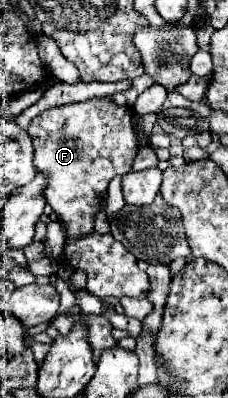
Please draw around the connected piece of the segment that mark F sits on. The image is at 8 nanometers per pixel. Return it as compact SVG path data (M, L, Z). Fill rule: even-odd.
M92 98L44 110L32 120L28 134L34 140L34 164L38 172L48 172L44 196L60 220L64 220L68 240L94 230L98 194L108 190L108 182L116 174L130 172L138 152L132 118L132 108L118 106L112 98Z

